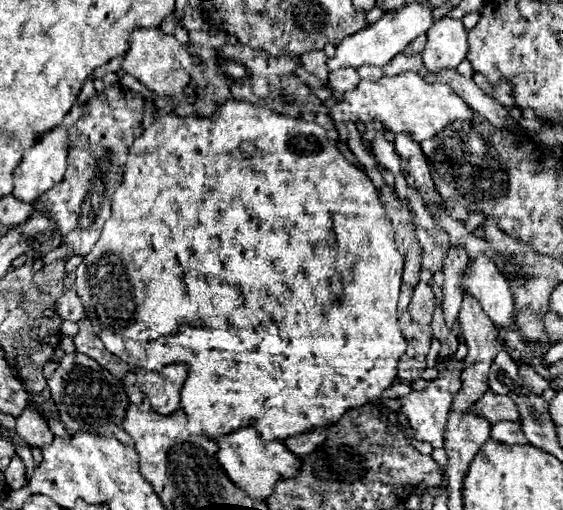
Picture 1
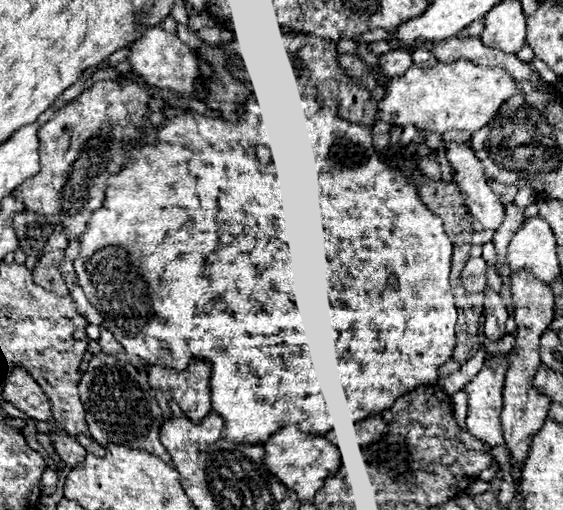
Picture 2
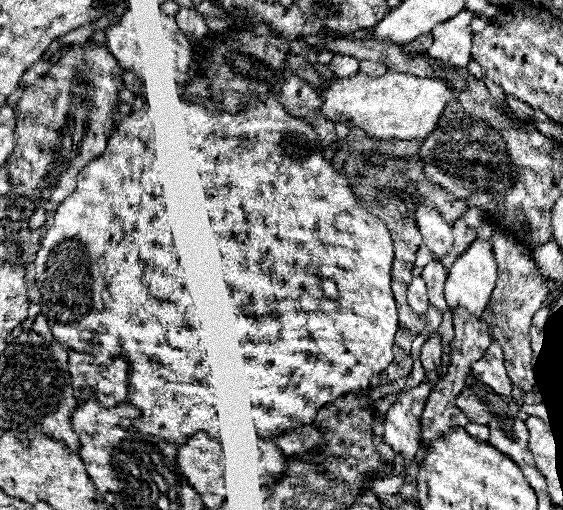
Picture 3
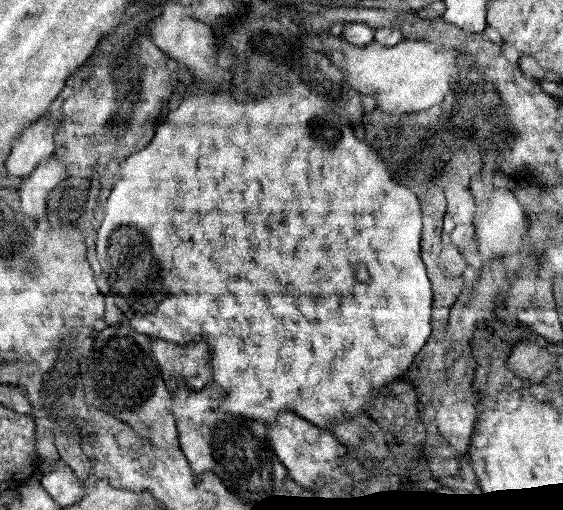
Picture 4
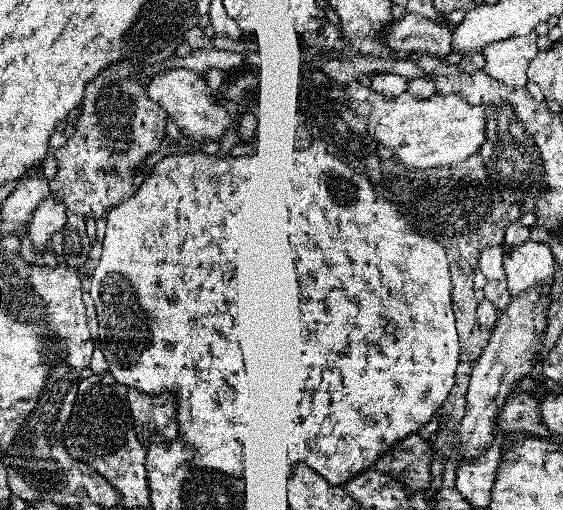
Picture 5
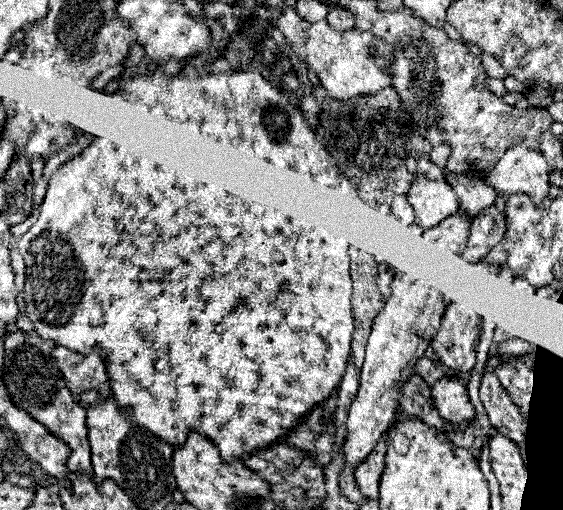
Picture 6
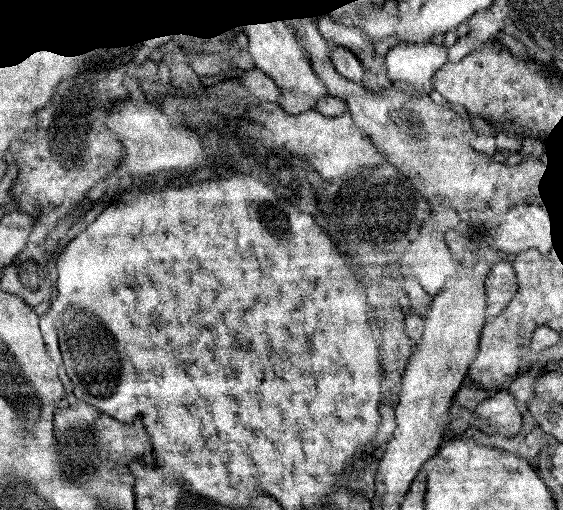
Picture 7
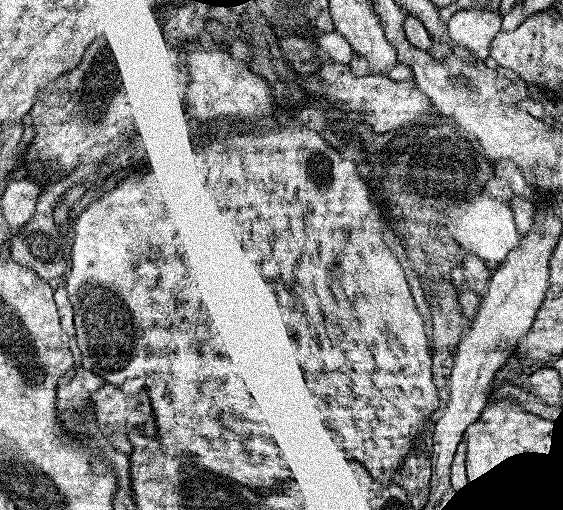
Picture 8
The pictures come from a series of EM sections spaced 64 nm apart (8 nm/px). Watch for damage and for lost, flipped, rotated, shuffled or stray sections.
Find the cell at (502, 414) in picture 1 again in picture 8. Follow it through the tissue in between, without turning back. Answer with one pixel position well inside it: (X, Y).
(545, 384)

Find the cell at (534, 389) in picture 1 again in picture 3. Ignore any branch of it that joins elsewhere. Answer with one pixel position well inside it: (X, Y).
(490, 371)

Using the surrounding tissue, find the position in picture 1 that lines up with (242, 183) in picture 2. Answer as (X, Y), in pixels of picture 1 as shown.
(220, 189)

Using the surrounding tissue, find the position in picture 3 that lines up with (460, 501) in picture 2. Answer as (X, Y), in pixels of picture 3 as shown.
(368, 499)

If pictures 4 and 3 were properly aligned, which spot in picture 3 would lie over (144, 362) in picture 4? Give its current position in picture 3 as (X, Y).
(55, 372)

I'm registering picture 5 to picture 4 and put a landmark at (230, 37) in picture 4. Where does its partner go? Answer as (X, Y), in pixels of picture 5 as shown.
(223, 88)

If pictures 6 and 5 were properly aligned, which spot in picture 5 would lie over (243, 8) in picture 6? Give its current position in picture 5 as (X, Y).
(309, 90)

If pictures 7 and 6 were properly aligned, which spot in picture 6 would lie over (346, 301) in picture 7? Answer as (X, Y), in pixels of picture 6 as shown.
(327, 251)

